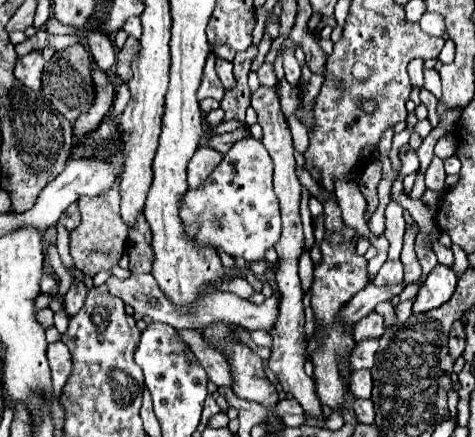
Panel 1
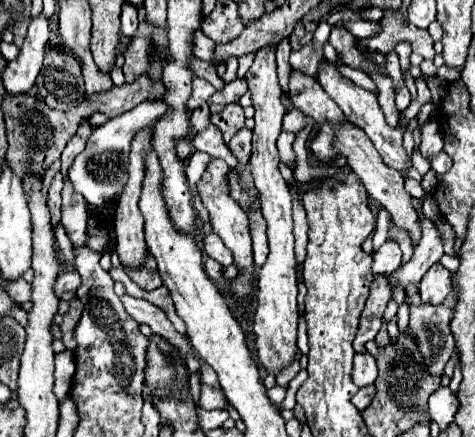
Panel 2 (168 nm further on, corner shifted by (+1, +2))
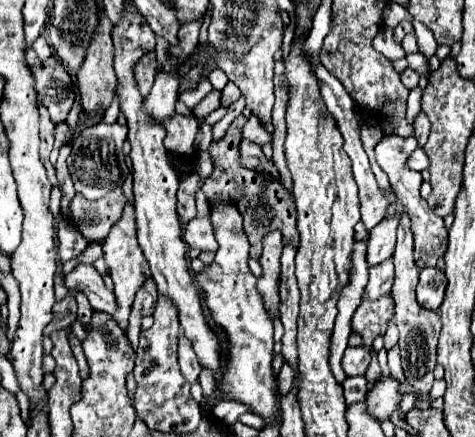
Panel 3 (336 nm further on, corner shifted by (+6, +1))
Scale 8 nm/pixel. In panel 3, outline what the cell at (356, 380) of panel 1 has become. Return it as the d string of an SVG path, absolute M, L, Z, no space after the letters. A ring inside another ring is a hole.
M347 347L341 365L347 377L357 377L357 375L365 375L369 361L371 355L367 347Z

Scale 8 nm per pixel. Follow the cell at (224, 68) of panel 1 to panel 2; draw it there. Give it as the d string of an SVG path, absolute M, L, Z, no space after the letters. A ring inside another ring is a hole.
M196 30L196 32L194 32L192 44L194 44L192 54L194 54L196 58L200 58L200 60L204 60L204 62L210 62L210 60L212 60L212 56L214 56L214 46L216 46L216 44L214 44L202 30Z

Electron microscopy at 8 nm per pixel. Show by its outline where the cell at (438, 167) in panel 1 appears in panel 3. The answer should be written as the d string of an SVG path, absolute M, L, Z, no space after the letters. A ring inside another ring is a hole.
M419 113L417 119L415 119L415 123L413 123L413 135L415 135L419 147L425 145L427 137L429 137L429 129L431 129L431 123L429 123L427 115L425 113Z

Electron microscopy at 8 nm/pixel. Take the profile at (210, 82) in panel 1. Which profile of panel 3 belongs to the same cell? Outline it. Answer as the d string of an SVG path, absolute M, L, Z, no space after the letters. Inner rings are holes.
M201 79L199 85L197 85L195 89L189 89L189 91L179 93L179 101L185 103L189 109L193 109L193 107L195 107L211 89L213 89L213 87L209 85L209 79Z

